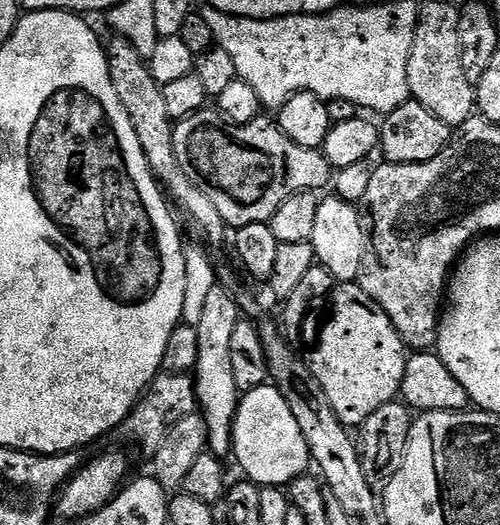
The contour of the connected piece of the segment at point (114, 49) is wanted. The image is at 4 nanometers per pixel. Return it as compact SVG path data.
M116 36L111 40L113 42L109 41L106 46L110 80L114 80L114 92L118 92L118 100L122 100L130 116L130 124L134 124L134 132L138 132L138 144L142 144L142 152L146 156L148 166L152 169L152 175L167 192L171 201L173 203L176 201L192 217L193 224L210 241L220 242L227 234L229 237L229 227L225 226L222 216L218 216L218 208L214 208L214 204L206 197L206 192L202 192L202 188L198 188L198 184L190 180L186 172L182 172L174 156L172 143L174 120L170 112L166 112L166 104L160 91L161 86L148 71L146 59L126 39Z

